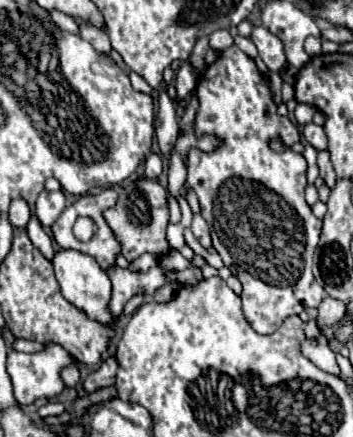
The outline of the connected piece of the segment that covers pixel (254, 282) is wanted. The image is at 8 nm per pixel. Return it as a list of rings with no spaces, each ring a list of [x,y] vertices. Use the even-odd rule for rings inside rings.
[[[235,44],[223,50],[219,58],[199,74],[197,98],[199,110],[195,114],[195,136],[215,134],[223,140],[223,146],[211,154],[191,148],[187,184],[199,196],[201,214],[217,238],[213,240],[213,248],[219,252],[231,274],[243,284],[241,300],[247,322],[257,334],[273,334],[287,316],[301,314],[305,308],[319,308],[323,298],[327,298],[323,286],[315,282],[313,274],[307,274],[305,266],[307,246],[317,246],[323,226],[323,222],[311,212],[311,206],[305,202],[307,160],[303,154],[293,152],[291,148],[277,154],[267,144],[269,138],[281,136],[283,142],[291,146],[293,142],[299,142],[299,130],[289,118],[277,114],[277,104],[273,102],[265,76]]]

